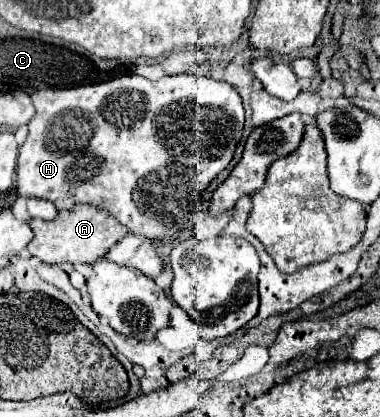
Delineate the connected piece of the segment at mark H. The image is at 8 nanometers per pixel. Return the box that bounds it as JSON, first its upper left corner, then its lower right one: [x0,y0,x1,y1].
[18,76,244,240]

